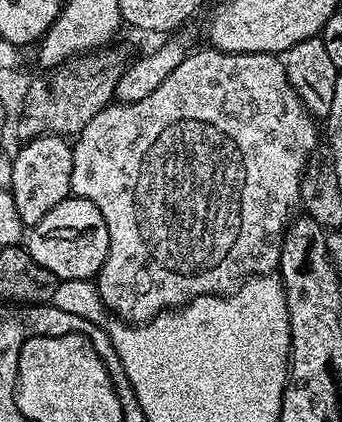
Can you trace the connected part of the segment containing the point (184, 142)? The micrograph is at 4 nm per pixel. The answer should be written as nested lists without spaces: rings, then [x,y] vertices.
[[[197,49],[190,53],[179,65],[179,69],[175,69],[163,81],[163,85],[159,85],[159,89],[143,97],[143,101],[114,102],[104,107],[98,115],[91,117],[91,121],[87,121],[87,125],[72,144],[72,194],[76,198],[91,201],[91,205],[95,205],[99,213],[103,213],[103,221],[107,221],[109,248],[101,271],[95,277],[97,292],[106,311],[126,323],[145,323],[156,317],[160,311],[182,307],[184,303],[190,303],[200,295],[223,295],[252,276],[276,272],[281,261],[285,232],[301,201],[301,175],[305,171],[310,153],[319,146],[318,120],[301,105],[295,89],[291,89],[291,81],[287,81],[285,64],[278,56],[204,50]]]

